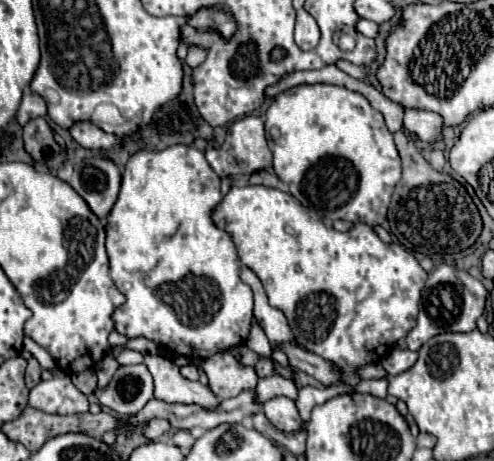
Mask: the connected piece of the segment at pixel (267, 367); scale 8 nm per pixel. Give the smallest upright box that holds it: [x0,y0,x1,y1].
[254,356,274,378]

